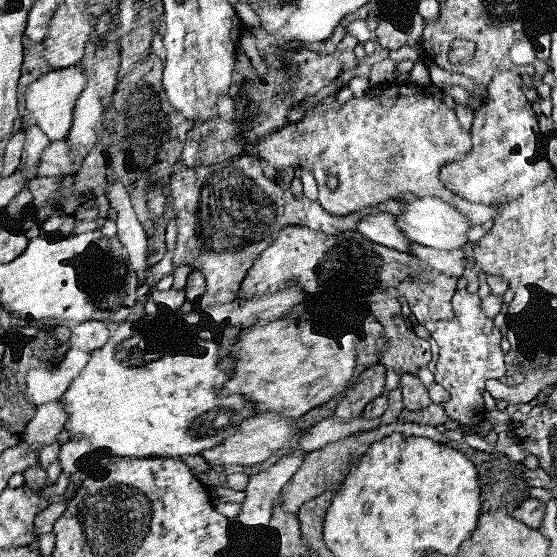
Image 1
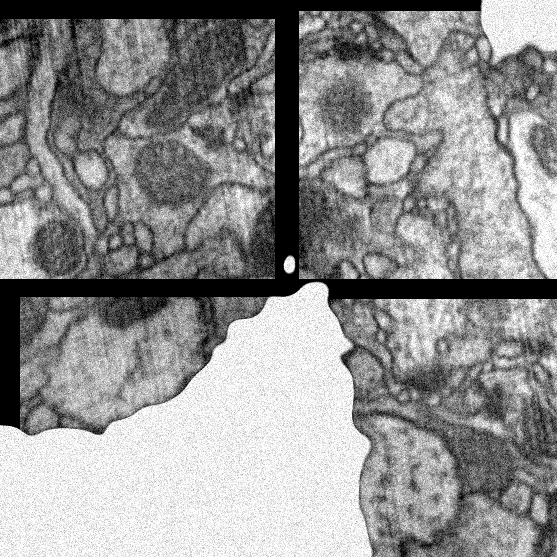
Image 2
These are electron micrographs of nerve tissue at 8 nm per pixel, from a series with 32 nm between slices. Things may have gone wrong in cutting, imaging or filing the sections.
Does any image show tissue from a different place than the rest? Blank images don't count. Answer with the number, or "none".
none

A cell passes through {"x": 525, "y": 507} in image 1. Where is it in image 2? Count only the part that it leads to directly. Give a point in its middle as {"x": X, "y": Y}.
{"x": 516, "y": 497}

